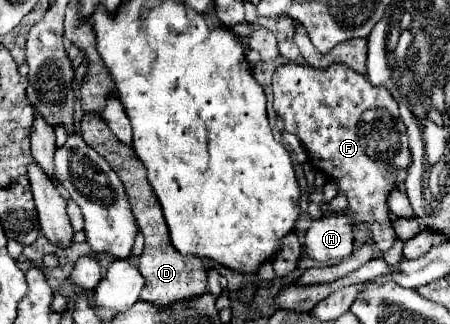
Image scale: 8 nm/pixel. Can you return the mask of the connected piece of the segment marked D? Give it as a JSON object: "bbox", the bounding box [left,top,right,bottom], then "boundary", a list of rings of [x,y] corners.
{"bbox":[81,114,207,308],"boundary":[[[91,114],[83,116],[81,134],[83,134],[83,140],[99,156],[103,156],[109,162],[109,166],[119,174],[119,180],[123,182],[123,188],[129,196],[129,204],[133,208],[133,216],[137,220],[137,226],[139,226],[141,234],[145,236],[145,248],[143,248],[143,254],[139,258],[139,272],[145,278],[145,288],[141,292],[141,300],[151,302],[159,308],[167,308],[167,306],[173,306],[177,302],[185,302],[185,300],[203,296],[207,292],[207,270],[205,270],[201,258],[181,256],[173,248],[173,244],[169,240],[169,230],[167,230],[167,224],[163,218],[161,204],[159,204],[159,200],[157,200],[157,196],[155,196],[155,192],[147,180],[145,166],[135,156],[133,148],[119,142],[115,138],[115,134],[109,130],[107,122],[97,118],[97,116],[91,116]]]}

